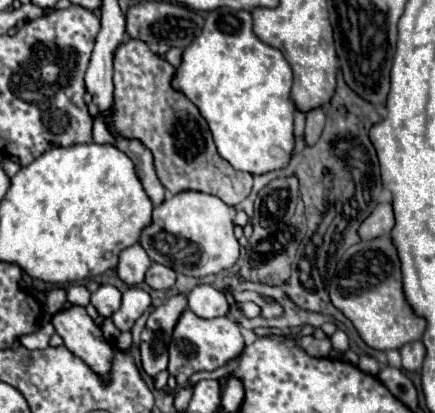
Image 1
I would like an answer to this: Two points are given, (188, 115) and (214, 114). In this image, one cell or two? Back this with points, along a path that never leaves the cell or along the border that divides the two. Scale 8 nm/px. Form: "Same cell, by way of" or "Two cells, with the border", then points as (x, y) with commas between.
Two cells, with the border (176, 67), (173, 86), (176, 89), (181, 89), (181, 92), (184, 92), (197, 105), (199, 112), (205, 117), (211, 129), (218, 153), (233, 166)

